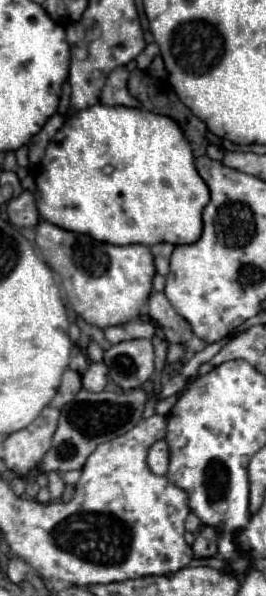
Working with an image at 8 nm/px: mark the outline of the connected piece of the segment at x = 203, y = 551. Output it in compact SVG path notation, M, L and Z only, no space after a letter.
M204 526L192 544L194 548L194 558L212 558L216 556L216 546L218 546L218 532L210 526Z

